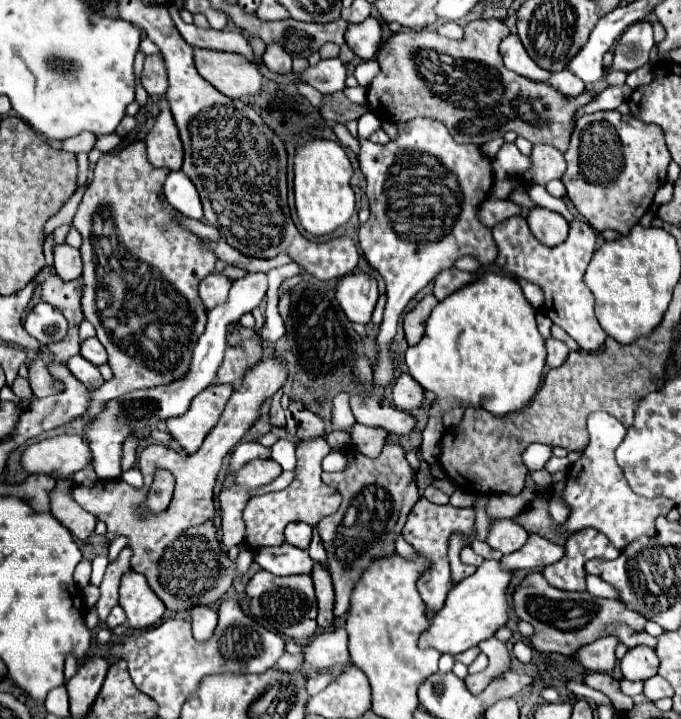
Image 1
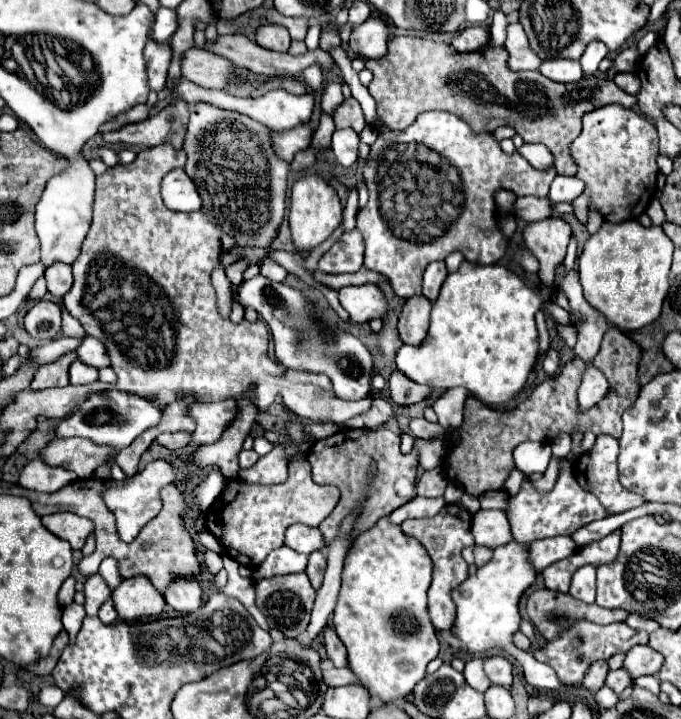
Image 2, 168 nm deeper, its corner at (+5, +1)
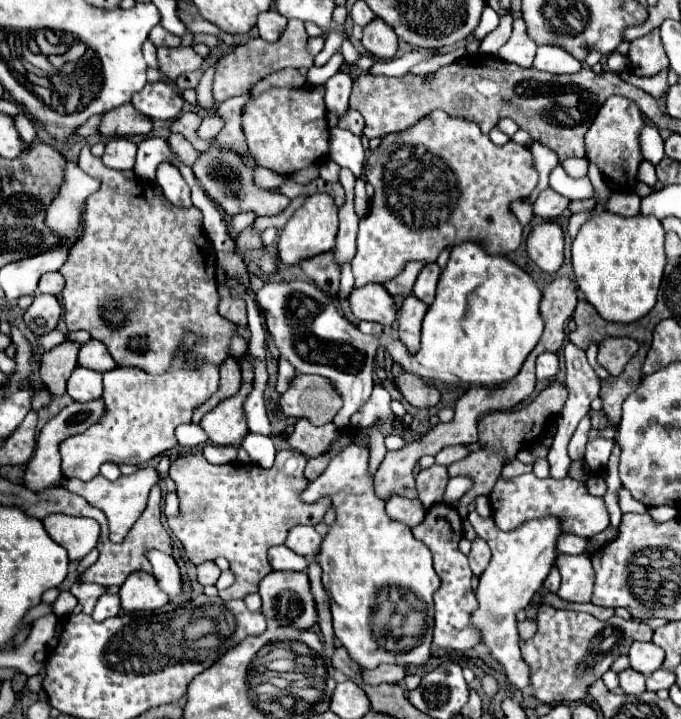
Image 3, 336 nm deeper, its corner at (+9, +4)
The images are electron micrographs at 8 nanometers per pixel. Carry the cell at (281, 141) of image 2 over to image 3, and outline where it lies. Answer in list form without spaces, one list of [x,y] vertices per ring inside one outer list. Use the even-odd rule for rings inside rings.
[[[323,87],[269,89],[247,105],[243,115],[243,131],[247,137],[247,147],[261,167],[281,175],[291,175],[327,157],[329,127],[323,93]]]

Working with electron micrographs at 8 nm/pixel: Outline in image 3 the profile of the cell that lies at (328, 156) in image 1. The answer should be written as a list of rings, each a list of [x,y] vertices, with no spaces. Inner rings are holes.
[[[315,193],[305,199],[305,203],[293,213],[293,217],[287,221],[287,225],[281,231],[279,237],[279,257],[287,265],[297,265],[299,259],[307,259],[317,253],[331,251],[335,247],[335,235],[337,235],[337,205],[331,195],[327,193]]]

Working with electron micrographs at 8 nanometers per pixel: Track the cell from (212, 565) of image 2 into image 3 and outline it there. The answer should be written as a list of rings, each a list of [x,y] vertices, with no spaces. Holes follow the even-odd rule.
[[[205,561],[197,567],[197,579],[201,585],[215,585],[221,575],[221,569],[213,561]]]

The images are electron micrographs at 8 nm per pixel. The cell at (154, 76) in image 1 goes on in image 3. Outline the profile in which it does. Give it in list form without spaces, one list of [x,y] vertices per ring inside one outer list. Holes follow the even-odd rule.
[[[157,25],[157,27],[151,29],[149,41],[151,41],[155,47],[179,47],[179,45],[181,45],[181,37],[167,33],[161,25]]]

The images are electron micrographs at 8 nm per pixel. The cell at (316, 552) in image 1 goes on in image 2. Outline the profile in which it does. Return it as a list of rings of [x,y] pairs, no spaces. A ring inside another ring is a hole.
[[[319,550],[319,552],[313,552],[309,556],[309,564],[307,564],[307,576],[313,584],[315,590],[319,590],[319,586],[323,584],[323,574],[325,574],[325,566],[327,566],[327,560],[325,560],[325,552]]]

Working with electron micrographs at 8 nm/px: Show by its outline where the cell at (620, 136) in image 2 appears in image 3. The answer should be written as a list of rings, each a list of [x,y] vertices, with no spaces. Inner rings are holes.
[[[615,95],[615,97],[609,97],[601,105],[601,109],[595,115],[589,131],[585,133],[587,159],[599,167],[601,175],[609,183],[613,183],[617,187],[617,191],[625,191],[625,193],[635,191],[637,171],[639,171],[639,165],[643,163],[639,135],[641,135],[645,125],[647,125],[645,117],[639,111],[639,107],[635,103],[631,103],[629,99]]]

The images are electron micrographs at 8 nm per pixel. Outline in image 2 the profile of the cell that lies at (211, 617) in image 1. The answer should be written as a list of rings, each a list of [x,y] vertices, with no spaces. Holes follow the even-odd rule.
[[[175,578],[175,582],[167,586],[163,596],[165,596],[165,602],[181,614],[191,614],[199,610],[199,606],[203,604],[201,586],[195,578]]]

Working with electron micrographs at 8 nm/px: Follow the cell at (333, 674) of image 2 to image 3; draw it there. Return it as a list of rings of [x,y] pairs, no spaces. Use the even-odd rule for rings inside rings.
[[[379,665],[377,669],[363,669],[361,679],[363,683],[379,685],[379,683],[399,683],[407,675],[407,669],[397,665]]]

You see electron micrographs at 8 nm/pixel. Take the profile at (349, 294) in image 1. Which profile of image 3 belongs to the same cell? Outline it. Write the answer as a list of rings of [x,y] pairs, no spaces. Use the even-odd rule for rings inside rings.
[[[379,283],[355,287],[349,295],[349,305],[359,321],[377,321],[387,327],[395,321],[397,315],[393,297]]]

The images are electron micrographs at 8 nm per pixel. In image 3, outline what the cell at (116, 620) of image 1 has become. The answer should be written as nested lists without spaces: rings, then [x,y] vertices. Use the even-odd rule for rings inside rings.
[[[105,593],[105,595],[99,597],[99,601],[97,601],[97,605],[95,605],[91,617],[93,617],[95,621],[105,621],[105,619],[115,617],[115,615],[119,615],[119,613],[121,613],[119,597],[117,597],[117,595],[109,595],[109,593]]]

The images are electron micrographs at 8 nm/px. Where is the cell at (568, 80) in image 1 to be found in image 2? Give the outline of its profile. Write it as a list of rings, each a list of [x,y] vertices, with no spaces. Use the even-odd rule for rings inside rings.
[[[551,58],[539,66],[539,72],[555,82],[579,82],[583,78],[579,60]]]

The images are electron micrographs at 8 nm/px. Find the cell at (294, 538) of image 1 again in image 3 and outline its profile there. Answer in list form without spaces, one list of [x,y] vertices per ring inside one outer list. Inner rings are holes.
[[[311,525],[293,527],[285,539],[285,545],[291,551],[295,551],[307,559],[313,559],[319,553],[321,543],[323,543],[323,535],[317,531],[317,527],[311,527]]]

